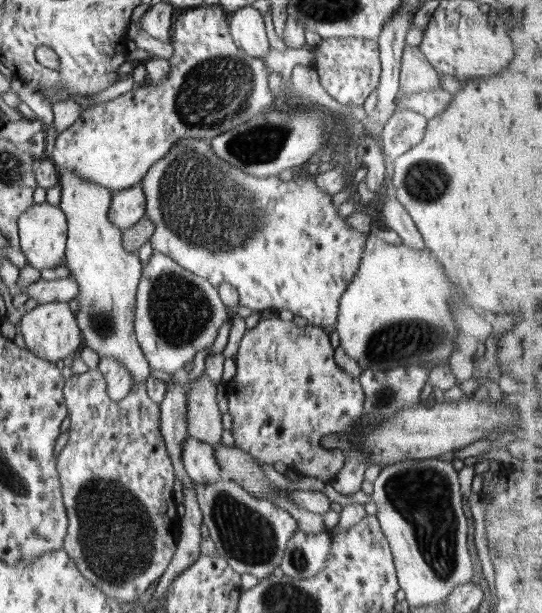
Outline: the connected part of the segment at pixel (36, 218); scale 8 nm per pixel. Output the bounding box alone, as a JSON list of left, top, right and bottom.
[18,201,67,272]

